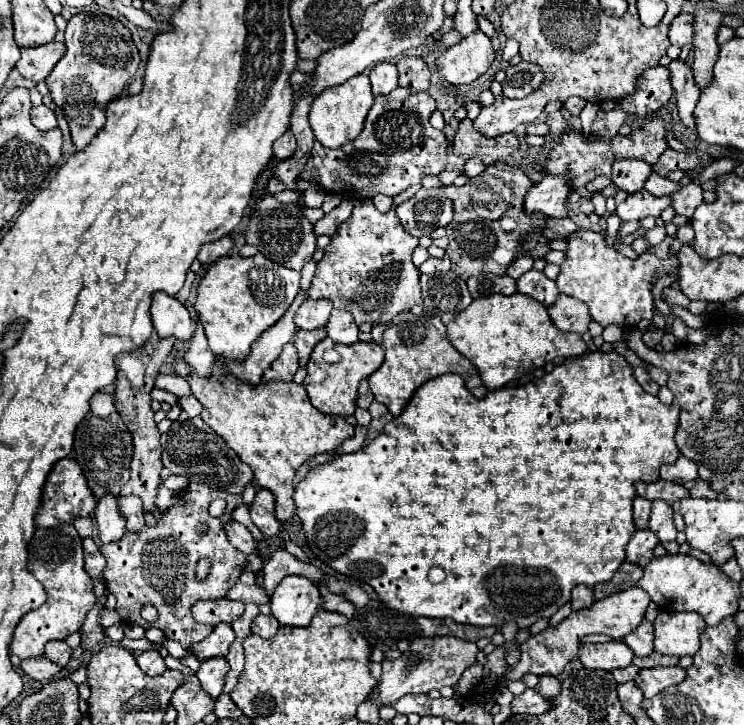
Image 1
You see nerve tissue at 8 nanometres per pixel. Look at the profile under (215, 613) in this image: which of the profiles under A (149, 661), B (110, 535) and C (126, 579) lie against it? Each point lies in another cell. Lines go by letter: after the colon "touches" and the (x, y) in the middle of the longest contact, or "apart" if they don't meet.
A: apart
B: apart
C: touches (201, 600)

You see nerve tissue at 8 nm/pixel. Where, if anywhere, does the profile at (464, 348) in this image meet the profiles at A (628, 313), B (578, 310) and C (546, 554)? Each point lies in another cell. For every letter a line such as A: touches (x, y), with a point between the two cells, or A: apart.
A: apart
B: touches (558, 327)
C: touches (578, 356)

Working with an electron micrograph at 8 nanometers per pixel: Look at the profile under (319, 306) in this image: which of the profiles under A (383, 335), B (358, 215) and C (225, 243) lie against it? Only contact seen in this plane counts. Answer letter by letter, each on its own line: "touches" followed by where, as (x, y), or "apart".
A: apart
B: touches (322, 297)
C: apart

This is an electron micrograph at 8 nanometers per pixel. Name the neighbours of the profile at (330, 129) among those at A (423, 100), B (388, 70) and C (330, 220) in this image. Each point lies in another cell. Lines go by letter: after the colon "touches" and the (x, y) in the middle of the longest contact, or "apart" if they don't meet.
A: touches (352, 139)
B: touches (370, 87)
C: apart

